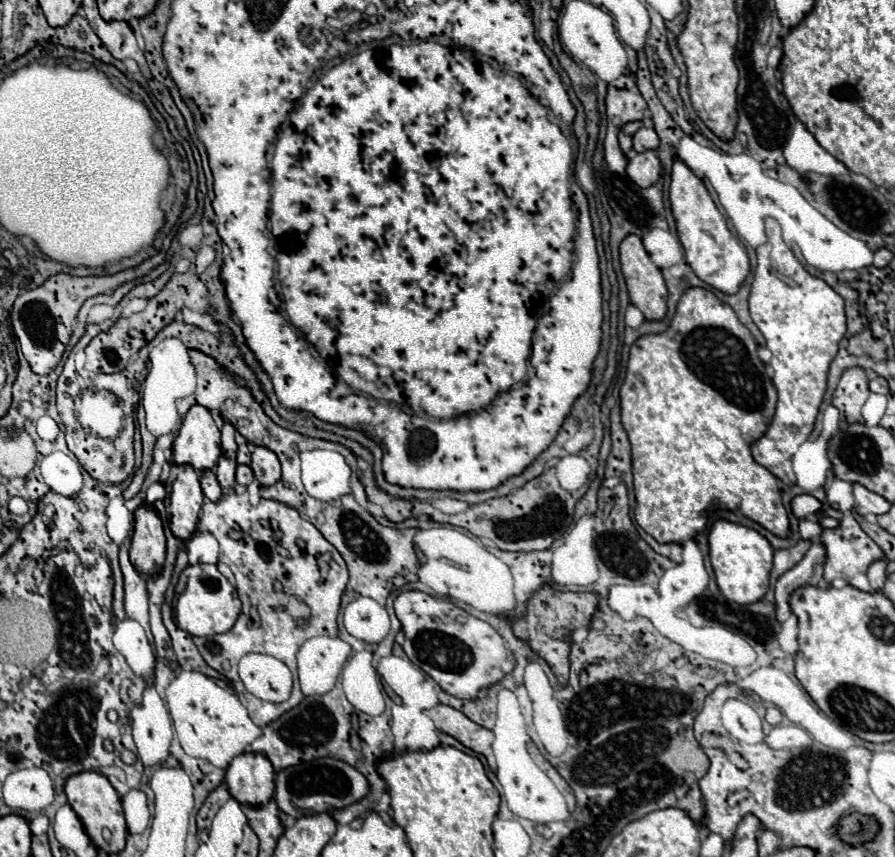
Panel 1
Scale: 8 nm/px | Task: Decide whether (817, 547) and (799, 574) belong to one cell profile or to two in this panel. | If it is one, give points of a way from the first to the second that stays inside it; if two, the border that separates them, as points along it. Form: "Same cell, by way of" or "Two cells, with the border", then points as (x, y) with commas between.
Same cell, by way of (808, 562)

